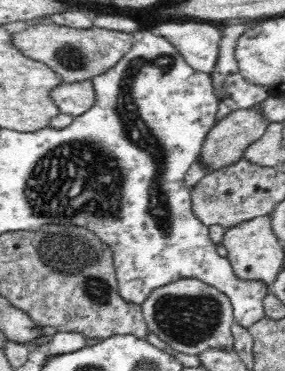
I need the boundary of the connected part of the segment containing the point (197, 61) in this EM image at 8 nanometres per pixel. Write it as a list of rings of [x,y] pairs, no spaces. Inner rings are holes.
[[[201,21],[159,22],[154,33],[174,44],[184,60],[199,72],[213,74],[221,53],[223,30]]]

